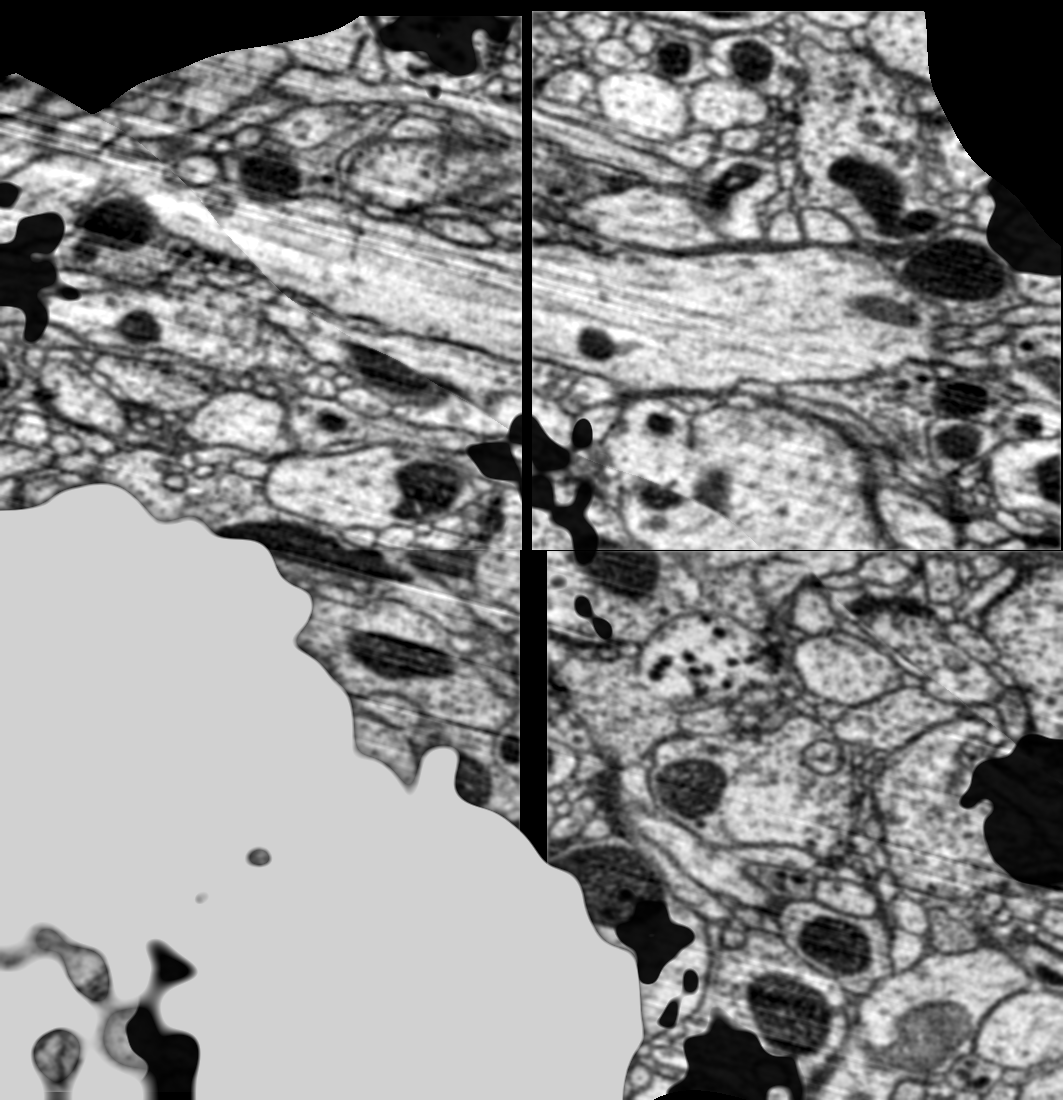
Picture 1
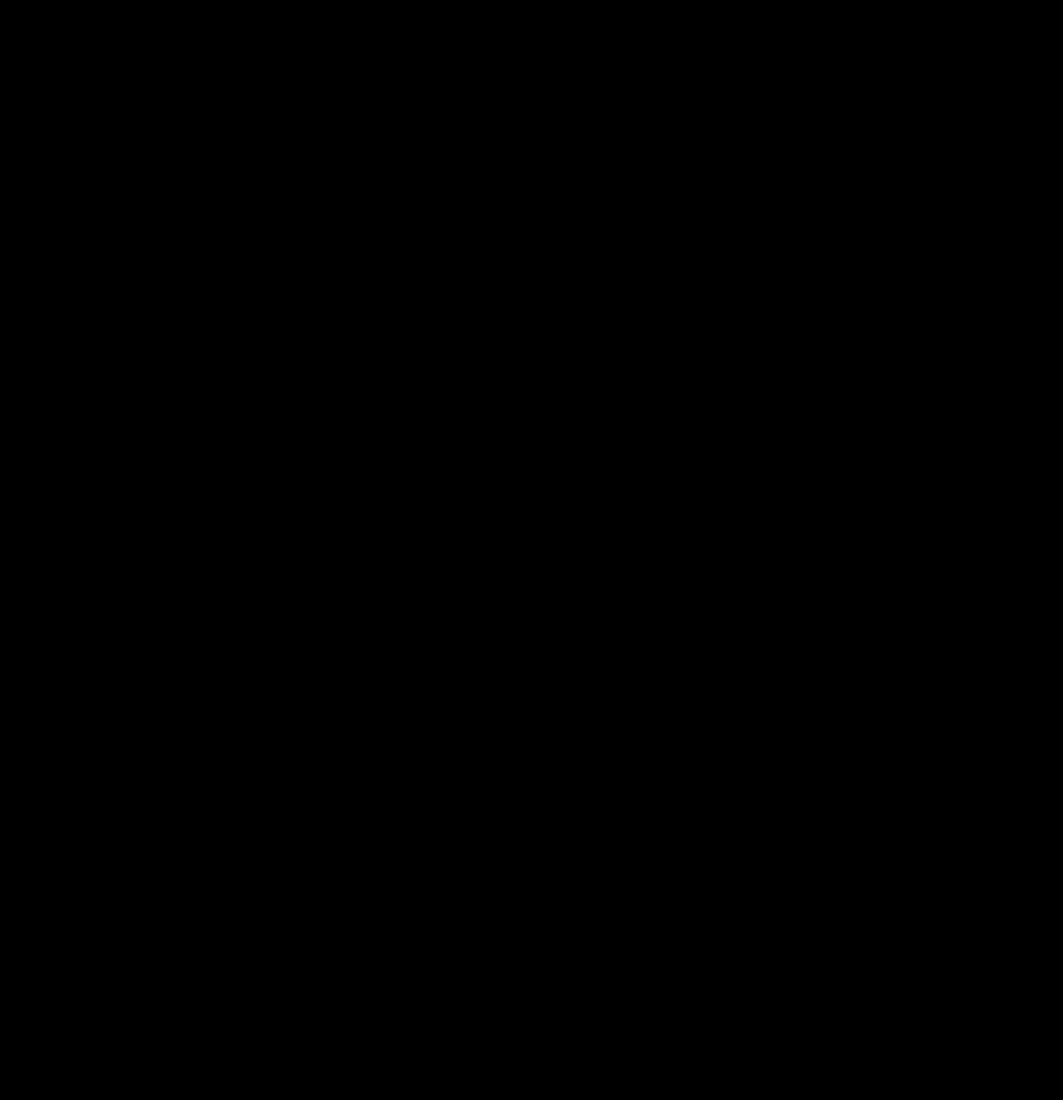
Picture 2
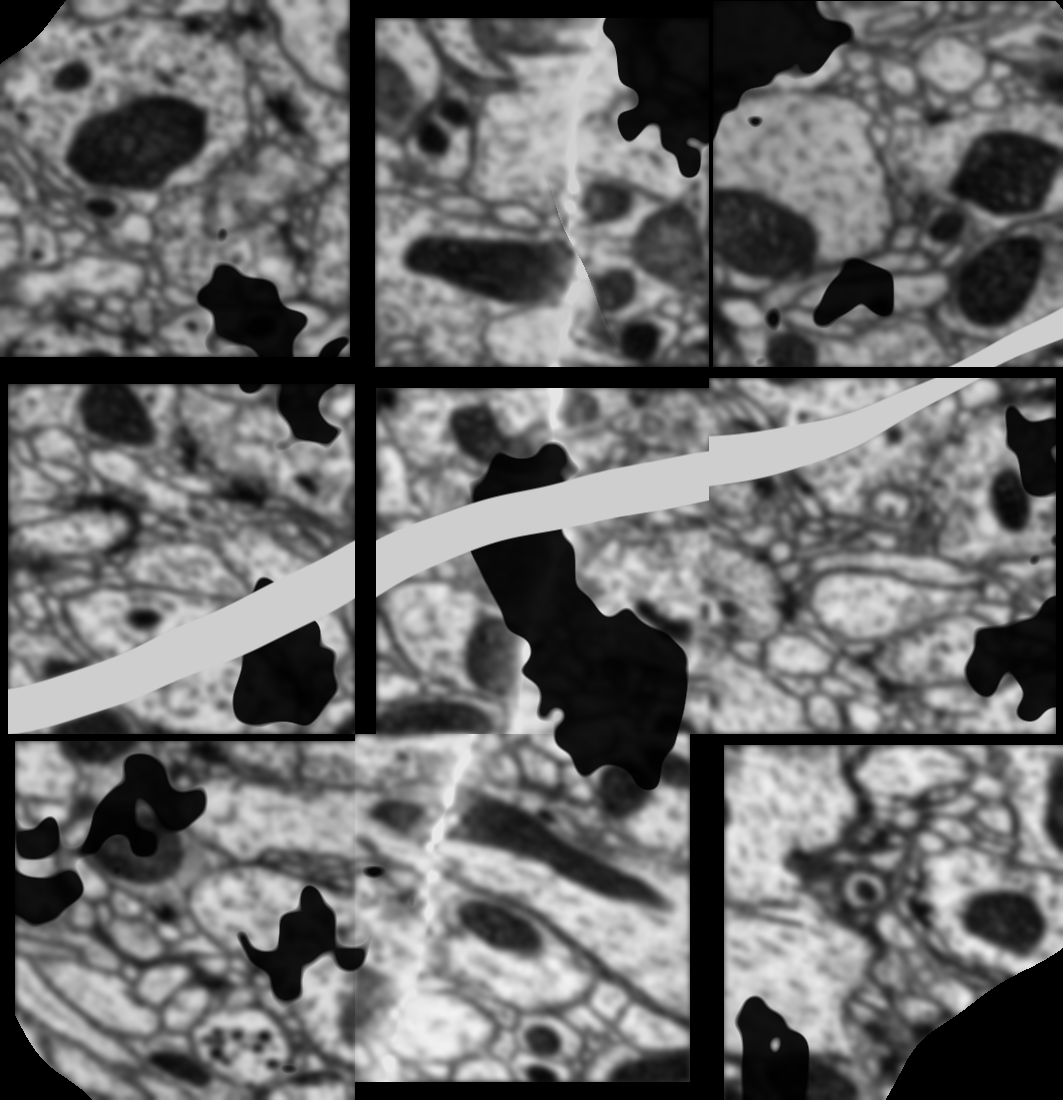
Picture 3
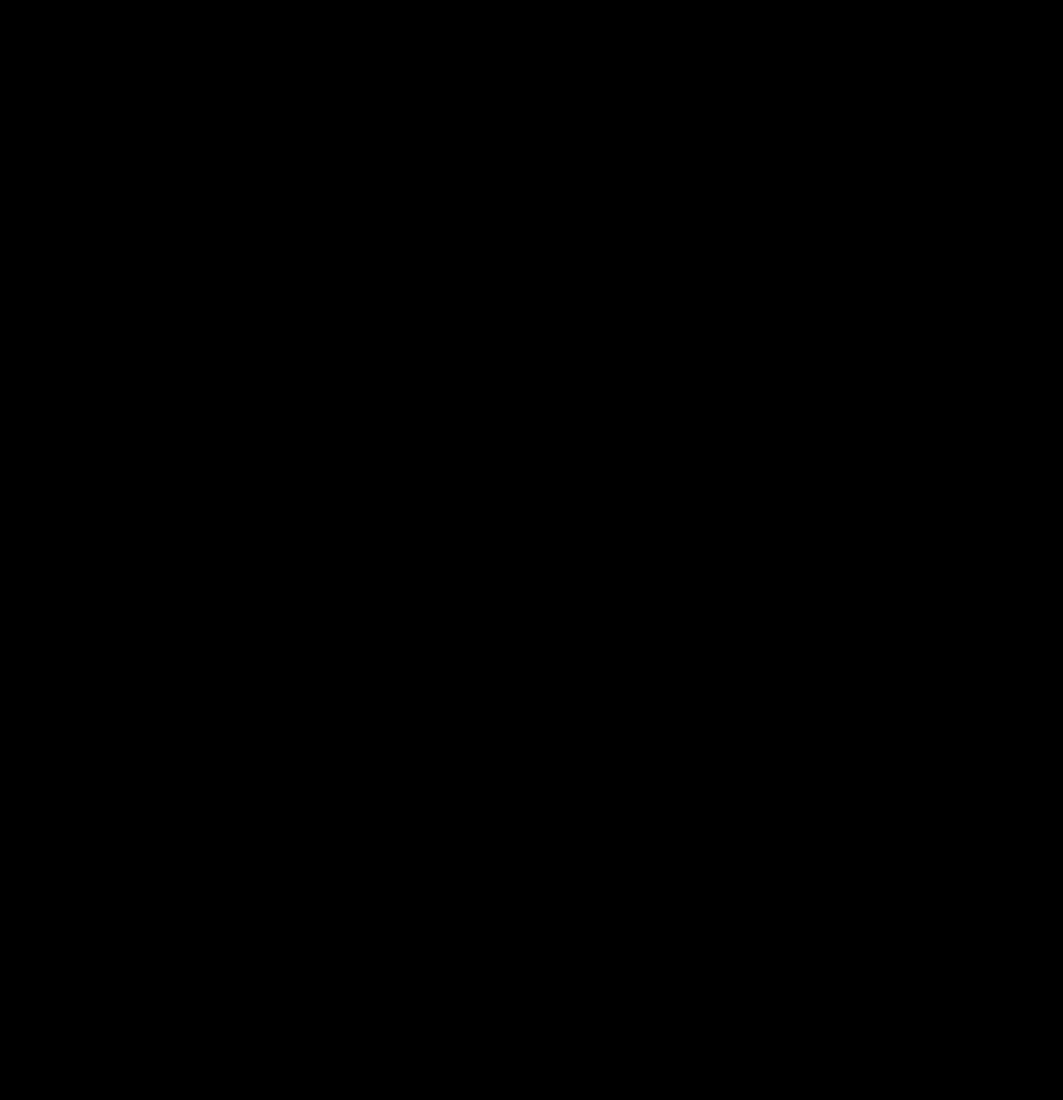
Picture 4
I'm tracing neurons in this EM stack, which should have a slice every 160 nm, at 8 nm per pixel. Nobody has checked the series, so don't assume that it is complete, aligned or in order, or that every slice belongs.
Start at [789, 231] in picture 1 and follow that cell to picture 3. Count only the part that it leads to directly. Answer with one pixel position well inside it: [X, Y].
[607, 999]

